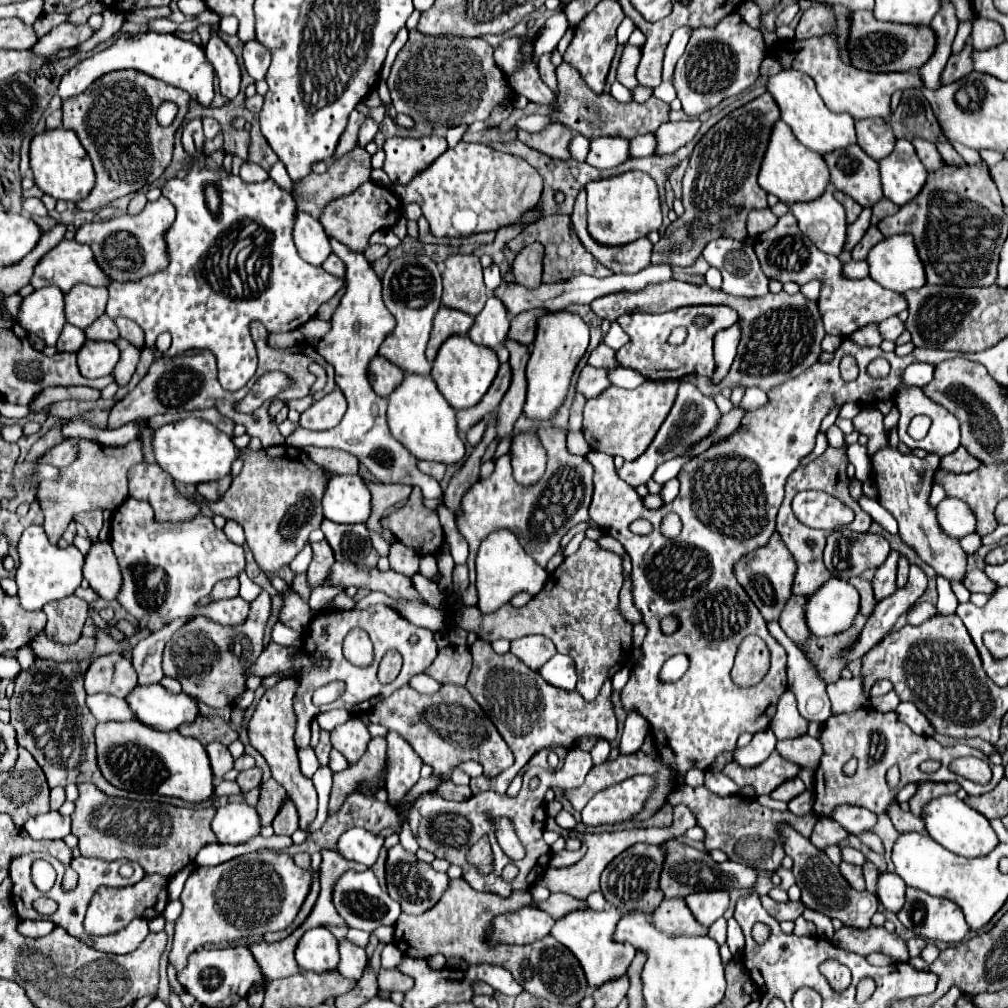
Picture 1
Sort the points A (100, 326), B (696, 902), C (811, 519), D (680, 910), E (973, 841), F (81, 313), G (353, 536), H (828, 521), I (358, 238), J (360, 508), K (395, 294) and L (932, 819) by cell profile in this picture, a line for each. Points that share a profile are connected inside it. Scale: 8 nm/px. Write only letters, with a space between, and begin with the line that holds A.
A
B
C H
D
E L
F
G
I
J
K

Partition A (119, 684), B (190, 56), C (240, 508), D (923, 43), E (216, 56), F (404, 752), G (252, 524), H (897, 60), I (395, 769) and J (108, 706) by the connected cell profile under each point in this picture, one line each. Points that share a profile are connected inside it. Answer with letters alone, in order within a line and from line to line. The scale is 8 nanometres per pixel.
A
B
C G
D H
E
F I
J

